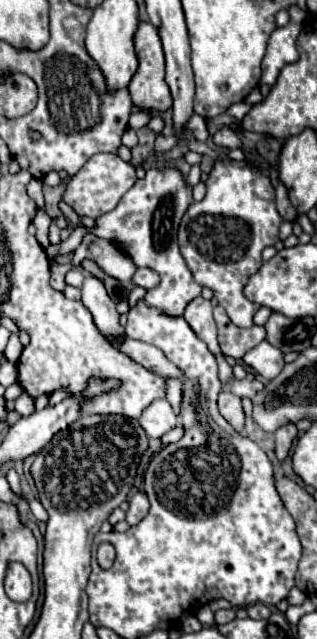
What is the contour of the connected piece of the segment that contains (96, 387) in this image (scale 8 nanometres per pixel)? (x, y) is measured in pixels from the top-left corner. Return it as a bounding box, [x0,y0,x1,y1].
[85,379,117,397]

